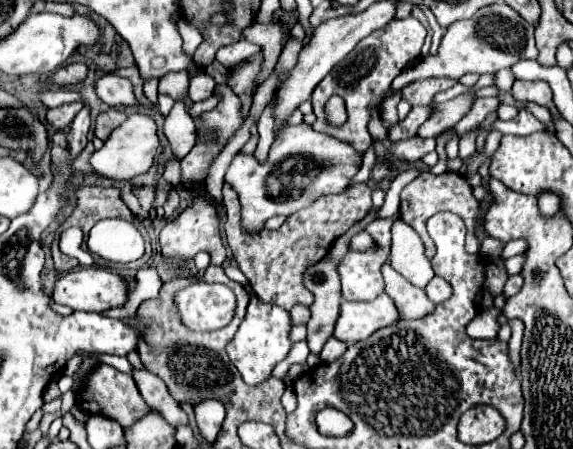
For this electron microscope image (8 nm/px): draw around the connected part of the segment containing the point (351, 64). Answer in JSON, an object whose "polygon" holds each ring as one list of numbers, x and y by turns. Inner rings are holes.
{"polygon":[[406,17,406,19,394,19,390,21,384,29,374,31,366,39,362,39,356,49,342,61,338,63,316,87,312,93,312,105,314,105,314,115,318,117,316,123,312,125,316,131,324,131,328,135,340,137,348,143,354,145,356,151,364,153,372,145,372,137,368,133,368,123,372,117,372,105,380,101,380,95,384,95,394,77,412,61,420,57,420,49,424,45,426,29,416,17],[332,95,340,95,346,103,346,123,344,125,332,125,326,115,326,103]]}

